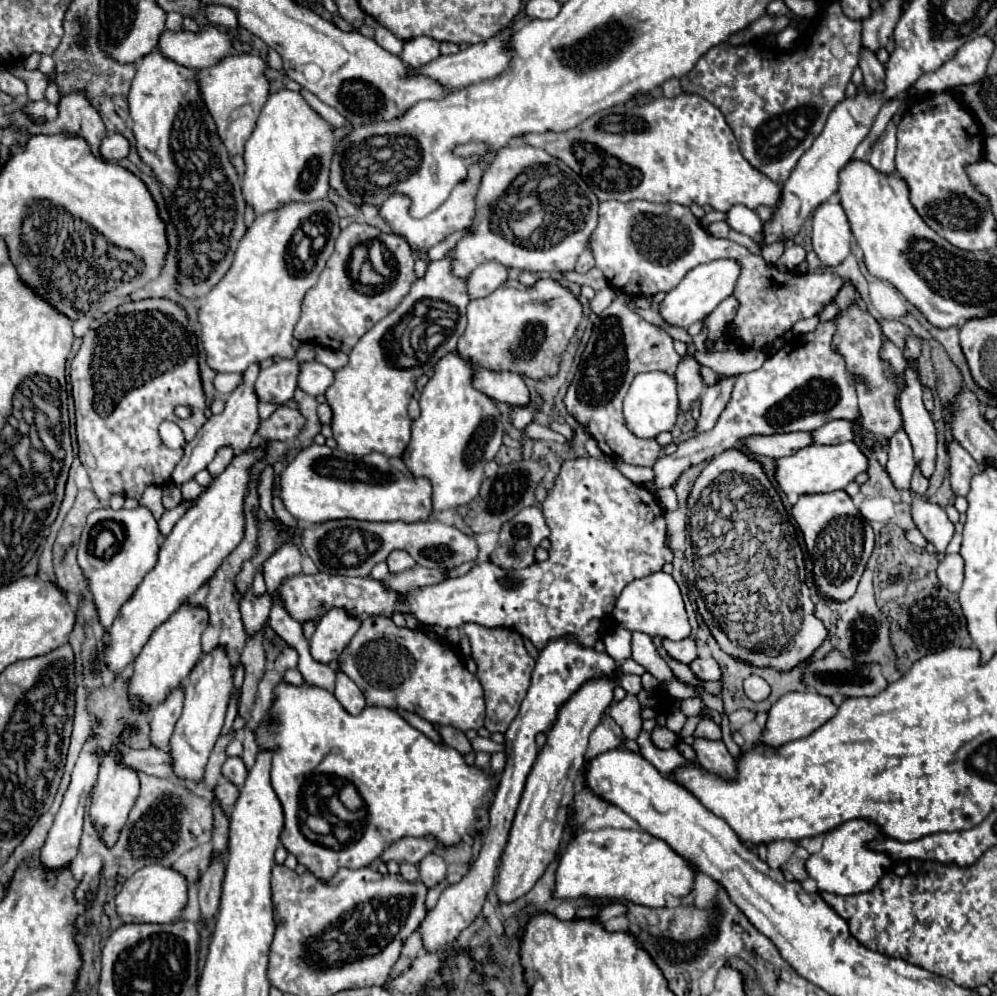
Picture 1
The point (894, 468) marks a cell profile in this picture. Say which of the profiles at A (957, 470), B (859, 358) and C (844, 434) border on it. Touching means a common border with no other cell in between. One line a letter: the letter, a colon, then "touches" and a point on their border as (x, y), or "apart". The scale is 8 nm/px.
A: apart
B: touches (895, 434)
C: apart

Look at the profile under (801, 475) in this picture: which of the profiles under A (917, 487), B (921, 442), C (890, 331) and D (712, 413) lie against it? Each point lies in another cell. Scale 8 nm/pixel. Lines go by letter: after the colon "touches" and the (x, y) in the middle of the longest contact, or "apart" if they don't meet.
A: apart
B: apart
C: apart
D: apart

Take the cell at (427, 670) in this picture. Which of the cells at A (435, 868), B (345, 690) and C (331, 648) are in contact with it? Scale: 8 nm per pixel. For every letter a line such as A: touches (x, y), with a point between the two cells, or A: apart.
A: apart
B: touches (354, 683)
C: touches (349, 642)

